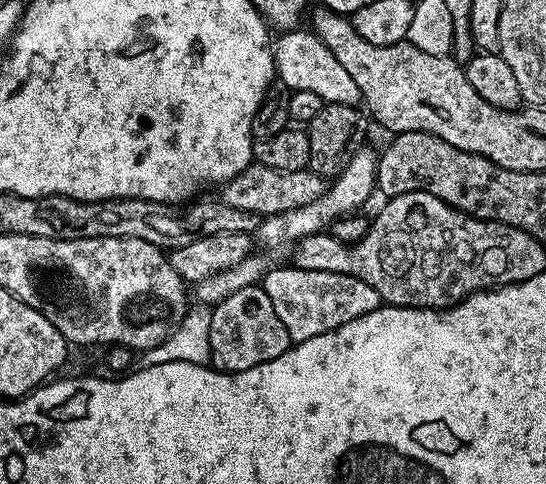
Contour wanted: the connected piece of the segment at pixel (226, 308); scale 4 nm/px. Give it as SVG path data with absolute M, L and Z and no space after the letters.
M260 284L236 290L212 308L209 342L211 365L220 372L241 372L273 361L292 345L289 331L279 321L270 296Z

